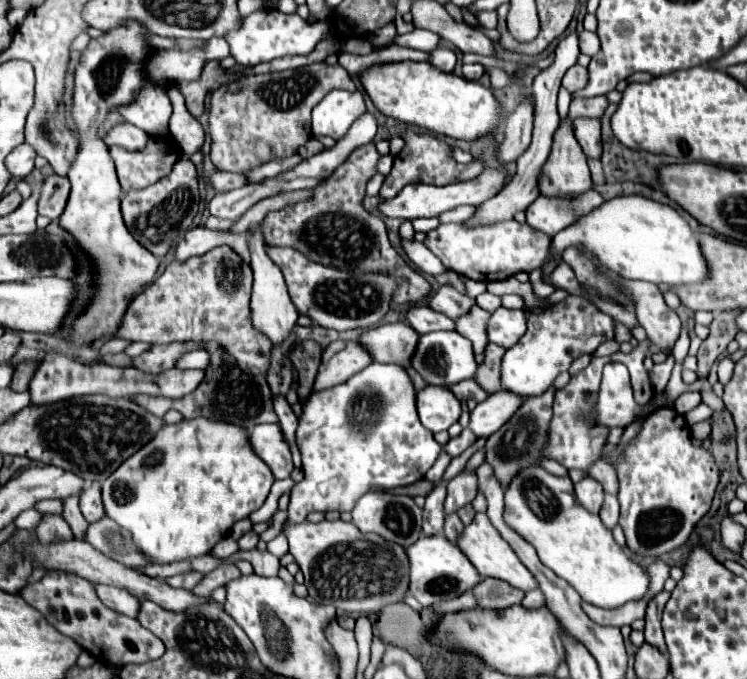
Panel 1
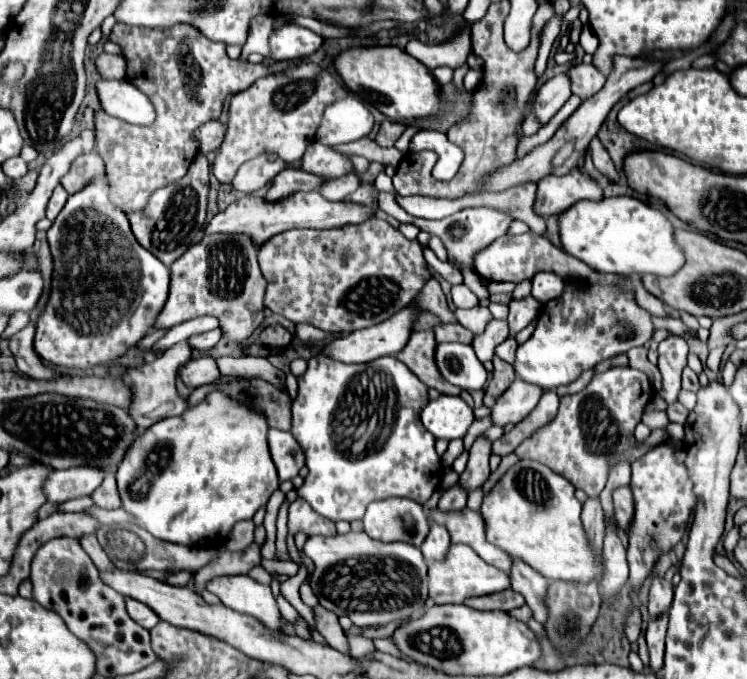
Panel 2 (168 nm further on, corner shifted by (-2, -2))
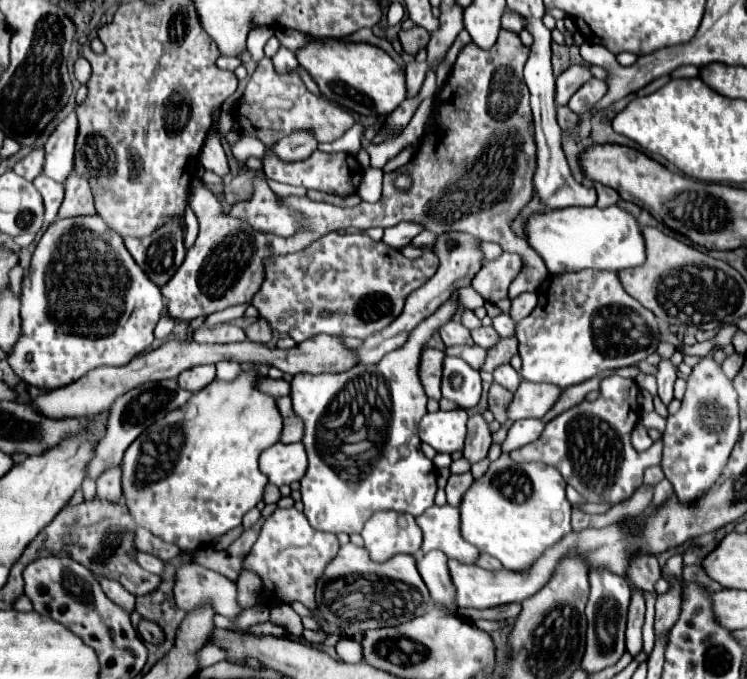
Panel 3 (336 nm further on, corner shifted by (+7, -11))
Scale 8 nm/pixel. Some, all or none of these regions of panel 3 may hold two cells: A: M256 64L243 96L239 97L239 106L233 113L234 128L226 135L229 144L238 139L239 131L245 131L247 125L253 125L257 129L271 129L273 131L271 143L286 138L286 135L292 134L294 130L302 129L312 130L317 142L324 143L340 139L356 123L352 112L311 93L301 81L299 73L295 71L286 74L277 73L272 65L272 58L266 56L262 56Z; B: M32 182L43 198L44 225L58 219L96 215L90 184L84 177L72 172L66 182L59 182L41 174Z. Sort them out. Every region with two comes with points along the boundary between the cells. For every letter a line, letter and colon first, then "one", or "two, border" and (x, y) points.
A: one
B: two, border (64, 182), (64, 194), (58, 208), (58, 218)

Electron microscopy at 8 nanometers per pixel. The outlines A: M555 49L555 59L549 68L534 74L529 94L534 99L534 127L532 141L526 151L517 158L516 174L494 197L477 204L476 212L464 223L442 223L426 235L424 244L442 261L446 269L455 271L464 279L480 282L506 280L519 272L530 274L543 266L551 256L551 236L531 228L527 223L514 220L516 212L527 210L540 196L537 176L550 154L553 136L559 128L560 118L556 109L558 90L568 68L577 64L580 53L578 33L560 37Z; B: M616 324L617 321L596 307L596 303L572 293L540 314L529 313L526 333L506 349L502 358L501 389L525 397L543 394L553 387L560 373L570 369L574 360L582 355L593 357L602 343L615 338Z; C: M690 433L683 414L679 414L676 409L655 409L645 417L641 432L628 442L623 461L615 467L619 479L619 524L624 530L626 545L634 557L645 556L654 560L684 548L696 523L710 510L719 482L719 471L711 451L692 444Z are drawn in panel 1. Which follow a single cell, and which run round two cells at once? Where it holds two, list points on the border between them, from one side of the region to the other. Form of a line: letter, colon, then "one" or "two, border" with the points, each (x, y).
A: two, border (513, 219), (471, 227), (462, 224)
B: one
C: one

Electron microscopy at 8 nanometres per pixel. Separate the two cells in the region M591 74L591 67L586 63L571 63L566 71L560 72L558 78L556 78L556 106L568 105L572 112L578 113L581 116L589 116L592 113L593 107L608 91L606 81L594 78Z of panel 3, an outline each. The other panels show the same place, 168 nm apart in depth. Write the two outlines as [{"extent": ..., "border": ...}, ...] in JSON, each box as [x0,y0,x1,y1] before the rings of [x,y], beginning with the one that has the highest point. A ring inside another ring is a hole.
[{"extent":[556,63,594,106],"border":[[[571,63],[566,71],[560,72],[556,78],[556,106],[568,105],[573,94],[585,83],[594,79],[589,64]]]},{"extent":[568,78,607,116],"border":[[[597,78],[591,79],[573,94],[570,101],[568,101],[569,109],[581,116],[589,116],[593,107],[607,94],[607,91],[606,81]]]}]

